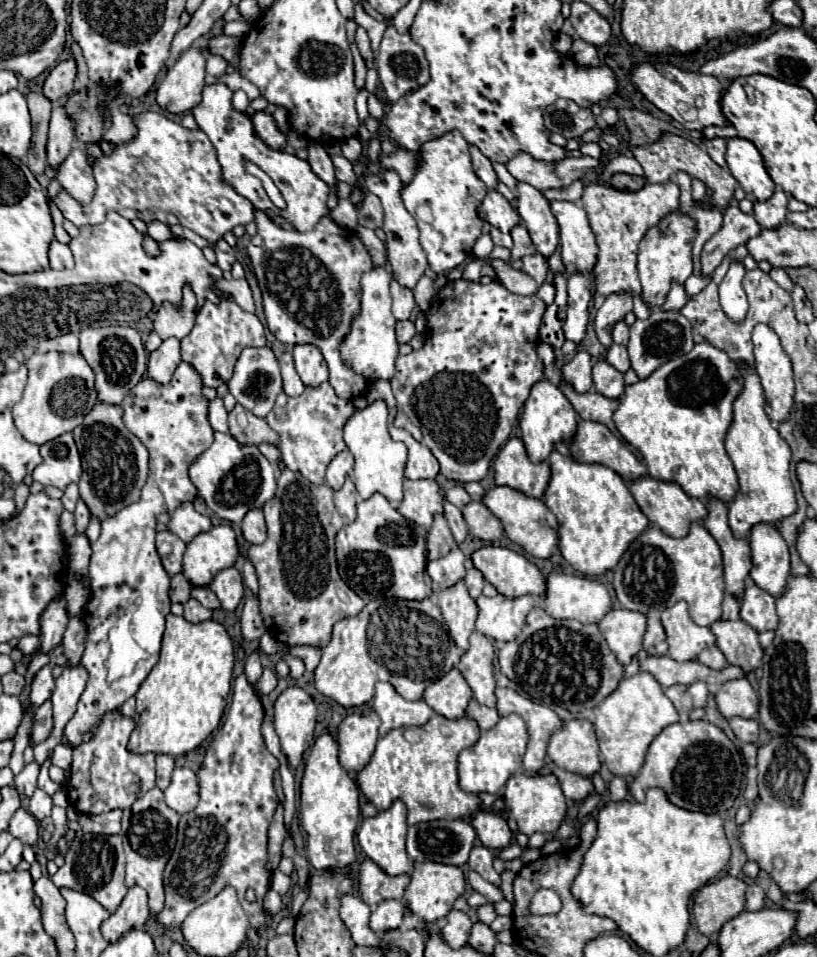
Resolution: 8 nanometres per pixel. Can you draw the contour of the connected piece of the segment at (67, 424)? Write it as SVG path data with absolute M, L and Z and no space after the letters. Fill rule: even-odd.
M33 353L27 359L29 379L21 401L13 407L17 429L27 441L43 445L83 423L83 417L97 403L95 373L81 353Z

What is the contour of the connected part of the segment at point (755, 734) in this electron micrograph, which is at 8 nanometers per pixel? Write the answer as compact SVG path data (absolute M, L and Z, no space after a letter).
M733 717L729 721L735 737L741 743L757 743L759 741L759 723L755 719L741 719L741 717Z

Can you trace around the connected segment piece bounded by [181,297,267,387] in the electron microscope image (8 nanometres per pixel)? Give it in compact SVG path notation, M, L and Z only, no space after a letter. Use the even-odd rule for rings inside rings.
M221 297L219 303L205 301L191 333L181 339L181 355L183 361L193 365L201 373L205 387L219 387L233 377L233 367L247 345L263 347L265 343L265 327L259 317L255 313L243 311L229 297Z

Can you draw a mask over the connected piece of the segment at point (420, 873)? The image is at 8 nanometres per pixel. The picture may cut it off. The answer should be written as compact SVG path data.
M425 861L425 863L415 865L415 871L411 875L411 883L405 891L405 899L409 901L411 913L415 913L417 917L421 917L427 923L433 923L433 921L447 917L447 913L453 909L455 899L465 893L465 885L467 885L467 881L465 881L465 875L459 867Z

